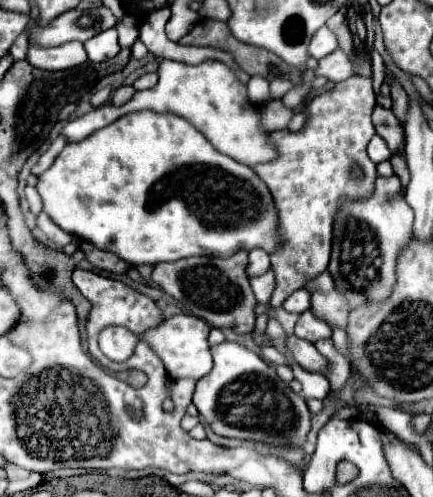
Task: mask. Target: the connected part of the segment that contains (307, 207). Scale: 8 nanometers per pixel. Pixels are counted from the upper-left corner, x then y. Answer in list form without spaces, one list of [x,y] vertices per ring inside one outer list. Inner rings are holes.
[[[354,75],[354,77],[338,83],[332,91],[320,93],[318,97],[314,97],[304,107],[304,111],[308,115],[308,123],[302,131],[298,131],[298,133],[272,131],[270,133],[270,139],[272,139],[272,143],[276,143],[280,155],[278,155],[278,159],[274,159],[266,165],[254,167],[254,171],[270,187],[270,191],[274,195],[278,215],[280,215],[282,237],[284,237],[284,249],[270,255],[272,271],[276,275],[276,287],[274,287],[274,293],[272,293],[272,299],[270,299],[272,309],[280,307],[282,301],[292,291],[300,289],[302,283],[312,279],[312,275],[326,271],[326,263],[330,261],[334,211],[342,205],[342,201],[364,199],[366,195],[370,195],[374,179],[376,179],[376,165],[370,161],[370,157],[366,153],[366,145],[370,143],[372,135],[376,133],[372,119],[370,119],[374,105],[376,105],[376,97],[374,97],[374,89],[372,89],[372,79]],[[350,163],[356,163],[362,169],[360,179],[350,177]]]

